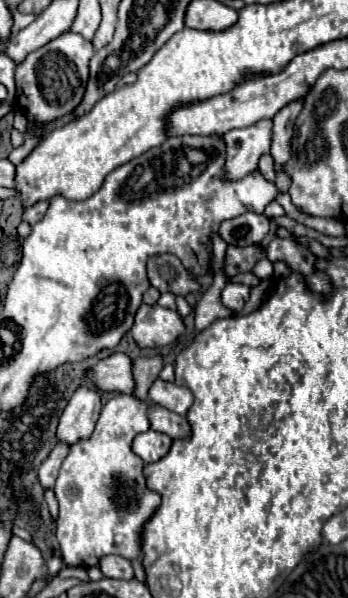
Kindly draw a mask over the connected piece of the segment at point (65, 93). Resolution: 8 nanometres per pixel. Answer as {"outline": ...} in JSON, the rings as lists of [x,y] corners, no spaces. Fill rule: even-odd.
{"outline":[[[66,31],[44,47],[32,51],[16,67],[16,103],[24,111],[24,115],[30,121],[50,123],[72,113],[72,109],[82,101],[88,81],[88,61],[92,55],[92,43],[72,31]]]}

